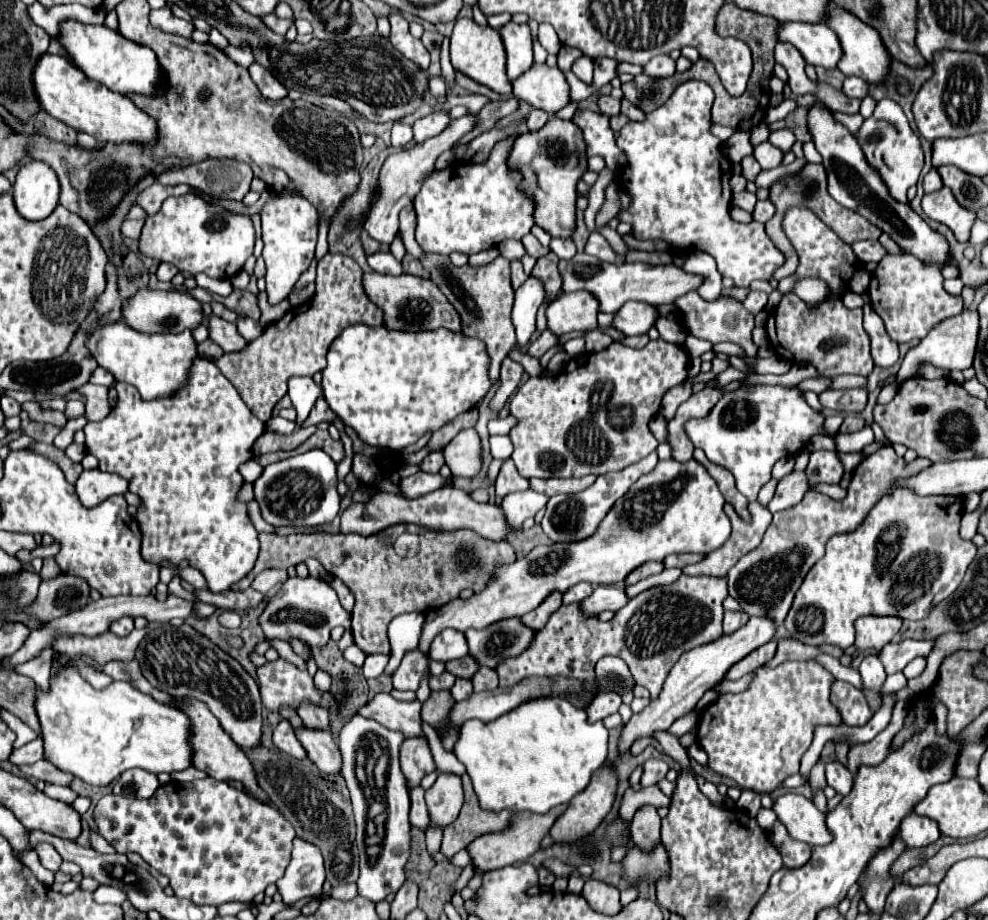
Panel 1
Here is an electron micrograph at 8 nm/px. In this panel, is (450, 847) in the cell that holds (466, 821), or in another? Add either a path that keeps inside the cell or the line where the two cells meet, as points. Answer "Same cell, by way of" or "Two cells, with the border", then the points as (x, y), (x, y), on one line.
Same cell, by way of (460, 834)

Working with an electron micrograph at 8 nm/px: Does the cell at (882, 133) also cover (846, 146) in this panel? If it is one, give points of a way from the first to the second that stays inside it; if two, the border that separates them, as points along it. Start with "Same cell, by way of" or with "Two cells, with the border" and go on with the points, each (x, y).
Two cells, with the border (854, 134), (861, 150), (864, 152), (865, 162), (868, 162), (868, 165), (877, 171), (881, 182), (888, 188), (890, 197), (897, 202), (909, 205)

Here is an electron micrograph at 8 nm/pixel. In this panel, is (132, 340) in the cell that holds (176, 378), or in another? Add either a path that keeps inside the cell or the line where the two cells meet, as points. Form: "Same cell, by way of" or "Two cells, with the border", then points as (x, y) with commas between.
Same cell, by way of (156, 360)

